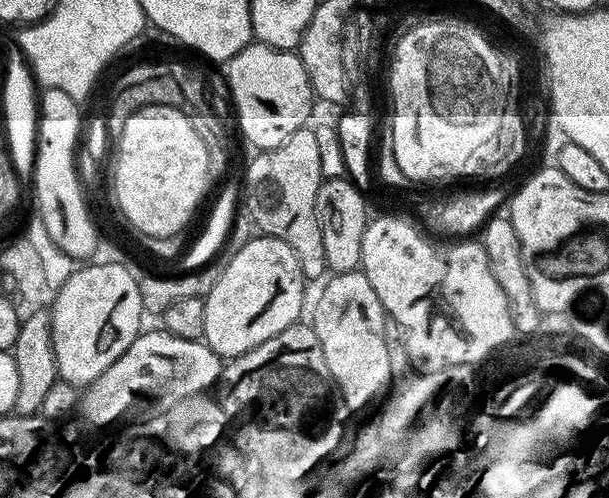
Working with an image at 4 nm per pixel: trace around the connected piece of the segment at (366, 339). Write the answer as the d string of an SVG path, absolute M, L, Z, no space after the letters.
M363 272L336 273L326 281L327 286L315 301L313 324L317 339L343 401L352 411L367 409L374 401L382 402L392 388L383 328L387 314L381 299L377 299L377 291L373 291L373 283Z

